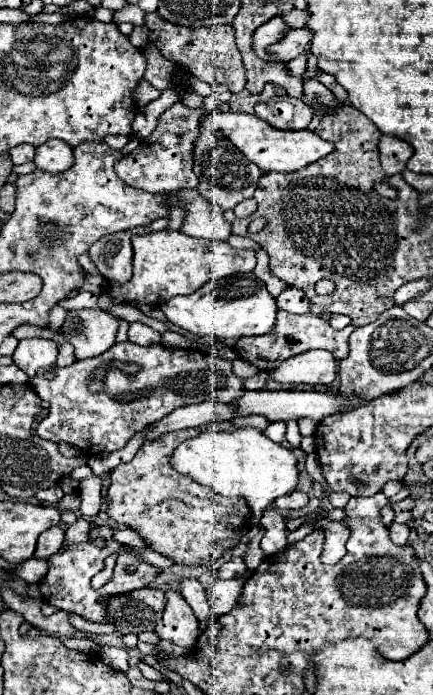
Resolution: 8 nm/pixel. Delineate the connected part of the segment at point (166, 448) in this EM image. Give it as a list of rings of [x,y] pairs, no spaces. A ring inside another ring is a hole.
[[[232,420],[210,422],[200,428],[186,428],[172,432],[166,440],[156,440],[154,444],[142,444],[132,462],[120,464],[110,474],[112,482],[108,488],[108,516],[118,524],[132,528],[152,550],[170,558],[174,564],[202,566],[218,560],[224,552],[238,546],[242,540],[240,530],[244,530],[252,520],[252,510],[246,500],[218,496],[212,488],[206,488],[174,472],[170,458],[174,448],[188,438],[194,438],[208,430],[234,430]]]

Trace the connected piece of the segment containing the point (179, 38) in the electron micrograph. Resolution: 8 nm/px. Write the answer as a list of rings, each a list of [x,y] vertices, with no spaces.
[[[146,14],[146,26],[150,28],[150,40],[156,48],[176,62],[188,74],[194,74],[198,80],[204,80],[212,86],[226,86],[230,92],[242,92],[246,84],[244,66],[240,50],[234,42],[234,28],[232,24],[222,26],[200,26],[200,28],[186,28],[172,22],[158,18],[156,14]]]

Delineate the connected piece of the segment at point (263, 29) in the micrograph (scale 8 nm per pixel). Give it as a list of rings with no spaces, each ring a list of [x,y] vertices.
[[[274,16],[274,18],[270,18],[268,22],[264,22],[262,26],[258,26],[256,32],[254,32],[254,44],[252,44],[254,52],[258,52],[258,58],[262,58],[264,62],[272,62],[272,64],[278,62],[278,60],[274,60],[272,54],[268,52],[268,46],[280,42],[288,32],[290,32],[290,28],[288,28],[288,24],[282,20],[282,16]]]

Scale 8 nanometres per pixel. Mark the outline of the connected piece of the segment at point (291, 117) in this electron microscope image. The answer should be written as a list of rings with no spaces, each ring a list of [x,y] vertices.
[[[274,96],[268,102],[258,102],[256,116],[280,130],[304,130],[312,120],[310,108],[292,96]]]

